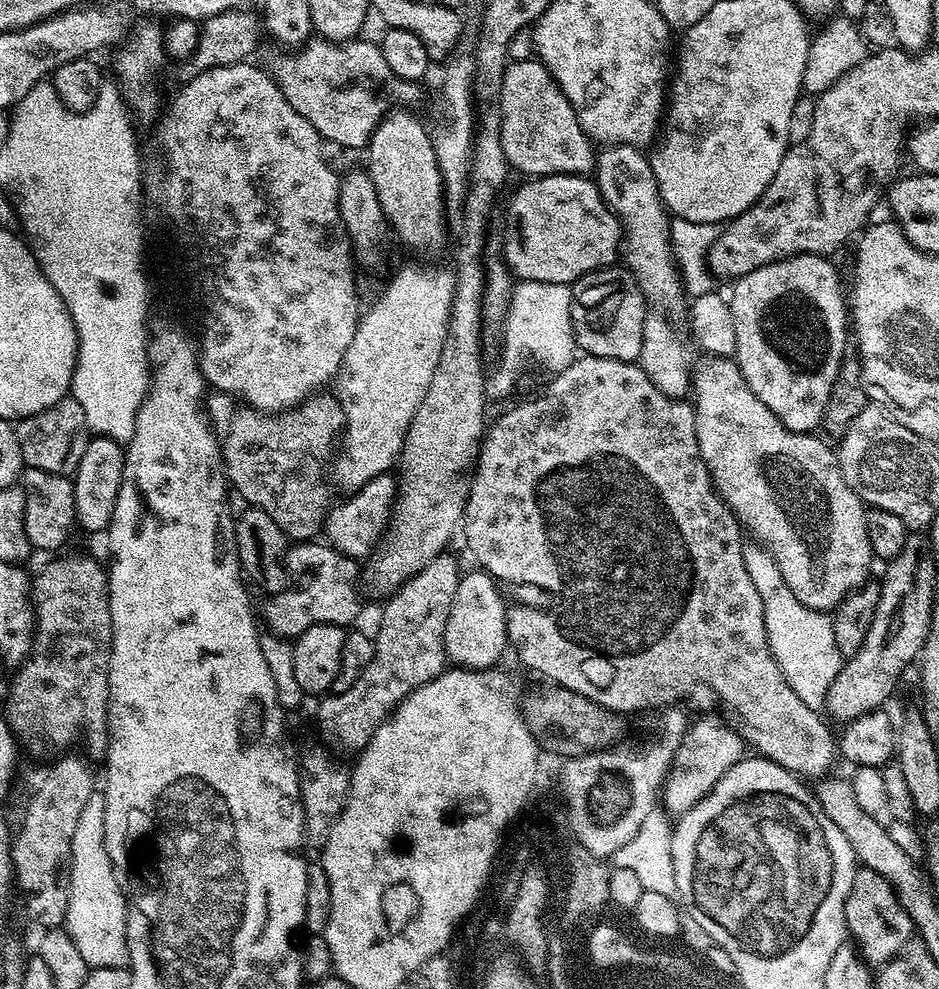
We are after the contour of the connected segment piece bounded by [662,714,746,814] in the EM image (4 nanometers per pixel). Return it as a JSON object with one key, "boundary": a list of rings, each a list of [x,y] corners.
{"boundary":[[[716,714],[701,715],[704,716],[701,720],[693,719],[684,733],[662,785],[665,813],[679,814],[690,810],[690,806],[697,804],[716,785],[718,778],[722,778],[722,774],[726,774],[726,770],[730,770],[730,766],[737,764],[745,755],[746,745],[740,733],[727,719],[712,715]]]}

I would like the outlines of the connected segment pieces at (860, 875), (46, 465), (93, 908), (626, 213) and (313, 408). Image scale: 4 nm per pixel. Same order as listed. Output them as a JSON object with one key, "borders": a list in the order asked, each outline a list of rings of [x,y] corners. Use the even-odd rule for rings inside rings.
{"borders":[[[[863,866],[857,867],[850,894],[846,898],[844,927],[864,963],[869,966],[890,963],[914,936],[910,914],[906,914],[896,901],[896,891],[890,886],[890,882],[886,882],[882,874]]],[[[73,398],[59,400],[54,406],[38,414],[17,420],[14,427],[18,438],[18,450],[25,465],[59,476],[71,477],[75,473],[78,462],[82,462],[82,454],[86,451],[90,439],[85,411]]],[[[93,794],[90,802],[82,806],[82,818],[78,818],[78,826],[74,826],[74,838],[70,842],[70,890],[68,909],[62,927],[70,934],[74,946],[78,946],[82,958],[86,958],[89,969],[116,968],[116,960],[120,960],[120,968],[128,968],[130,964],[128,905],[114,874],[110,854],[106,850],[105,818],[103,795]],[[76,932],[80,932],[80,936],[76,936]]],[[[629,144],[601,147],[596,154],[594,179],[610,211],[620,217],[623,263],[643,292],[645,301],[652,303],[653,300],[656,303],[653,305],[669,310],[685,291],[676,257],[672,254],[670,213],[660,200],[651,159],[644,154]]],[[[331,395],[323,396],[309,398],[297,407],[275,414],[243,410],[229,422],[228,433],[222,436],[222,467],[227,483],[234,489],[235,495],[237,492],[245,500],[245,505],[266,510],[266,514],[270,514],[270,518],[278,522],[285,537],[292,542],[308,542],[319,537],[324,519],[328,517],[330,501],[324,472],[326,476],[326,469],[333,455],[332,443],[335,440],[337,443],[346,427],[346,421],[340,401]]]]}

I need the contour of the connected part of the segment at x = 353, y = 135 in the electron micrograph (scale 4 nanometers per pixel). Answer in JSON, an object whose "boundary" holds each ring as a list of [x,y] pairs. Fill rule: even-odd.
{"boundary":[[[323,38],[309,39],[308,43],[295,49],[294,54],[288,50],[276,50],[272,57],[269,58],[268,64],[266,63],[266,71],[277,86],[282,90],[282,94],[286,98],[286,102],[290,102],[290,106],[294,106],[298,110],[298,114],[302,114],[302,118],[306,118],[306,122],[310,122],[310,126],[314,126],[314,130],[318,130],[321,141],[327,142],[328,140],[332,144],[341,144],[344,148],[360,148],[360,150],[367,149],[368,140],[372,136],[380,121],[384,119],[386,113],[396,106],[412,106],[412,103],[420,96],[421,85],[419,83],[410,80],[400,80],[398,77],[392,75],[389,66],[386,66],[386,61],[382,56],[382,50],[379,43],[364,40],[365,38],[357,38],[355,40],[341,40],[339,42],[333,42],[331,40],[325,40]]]}

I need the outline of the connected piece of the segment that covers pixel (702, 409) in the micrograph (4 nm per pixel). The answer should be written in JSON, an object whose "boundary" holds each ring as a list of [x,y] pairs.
{"boundary":[[[704,358],[697,368],[695,365],[692,388],[694,396],[696,392],[694,407],[700,457],[712,471],[712,482],[720,497],[732,509],[747,535],[767,548],[774,562],[778,562],[778,570],[782,570],[782,578],[794,598],[798,598],[802,606],[831,613],[855,588],[864,585],[874,565],[870,538],[866,538],[866,505],[850,490],[846,478],[842,478],[833,445],[831,448],[827,439],[819,440],[816,434],[791,432],[780,423],[774,413],[766,410],[758,394],[746,386],[746,378],[742,378],[735,359]]]}

